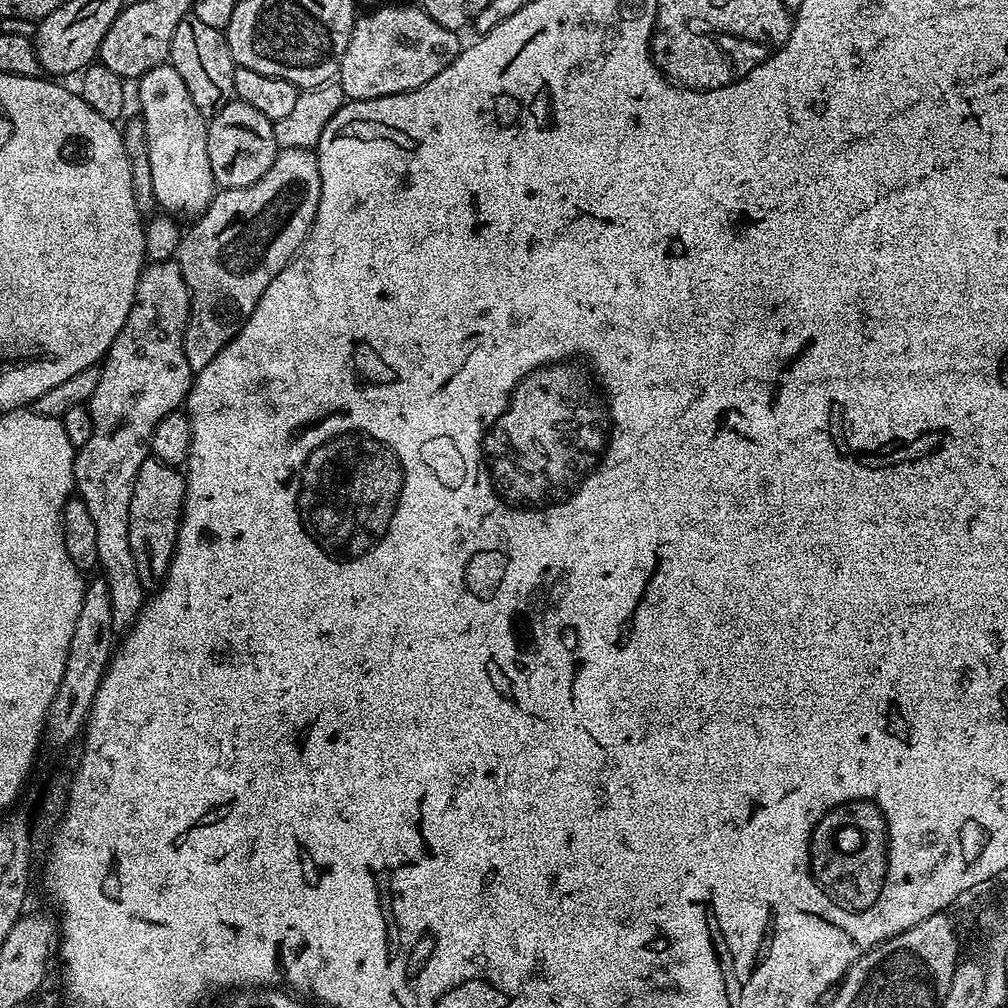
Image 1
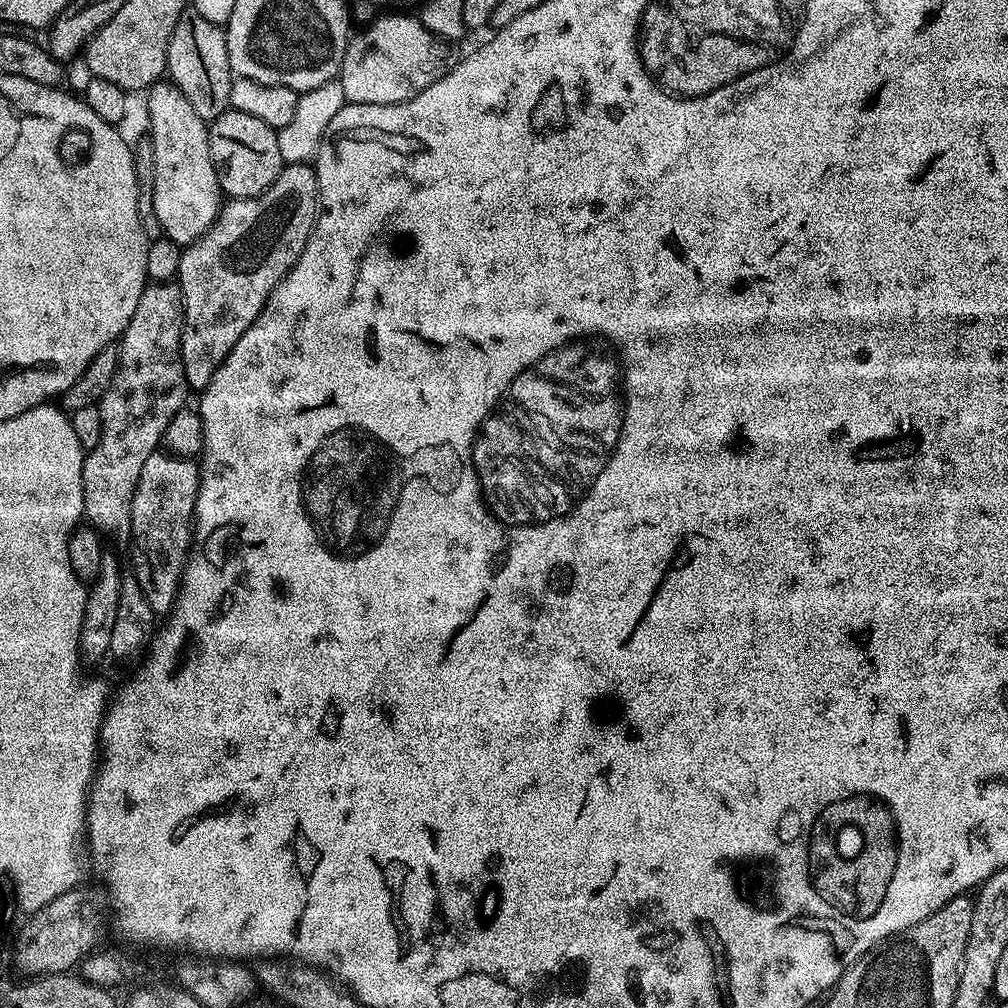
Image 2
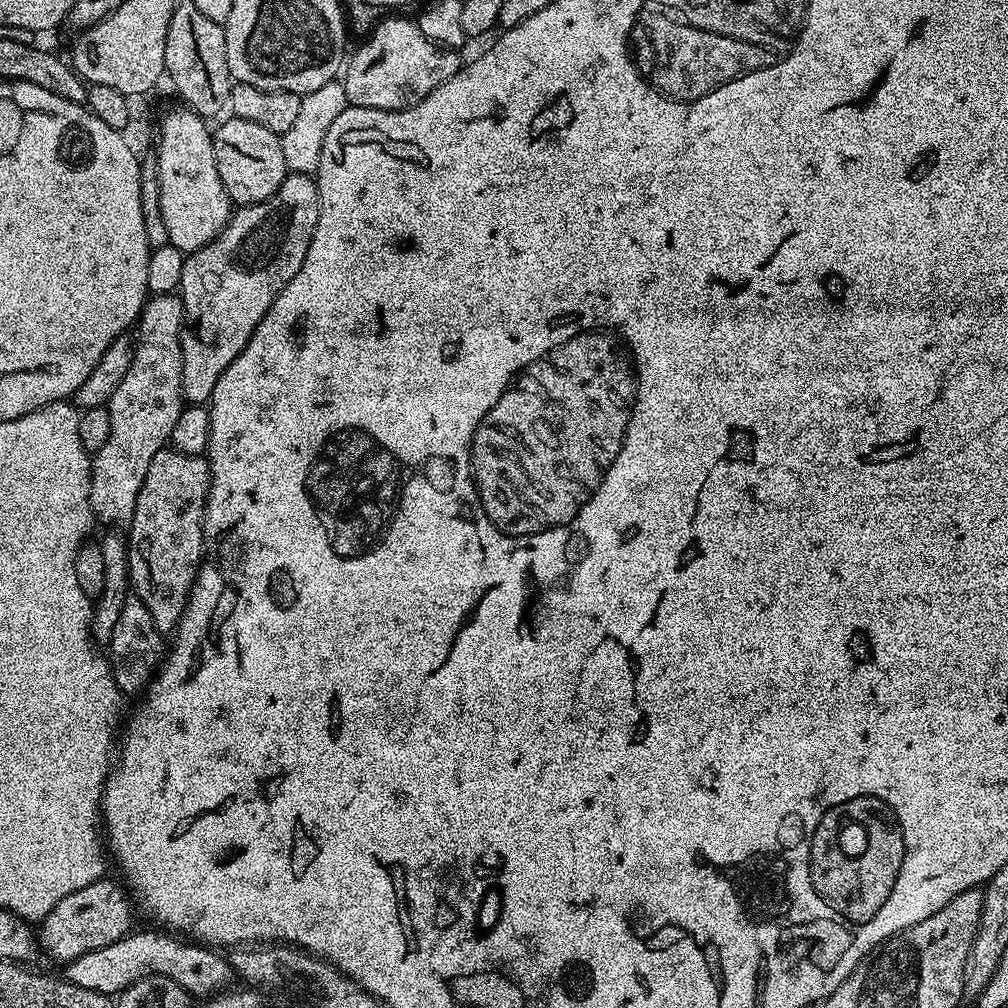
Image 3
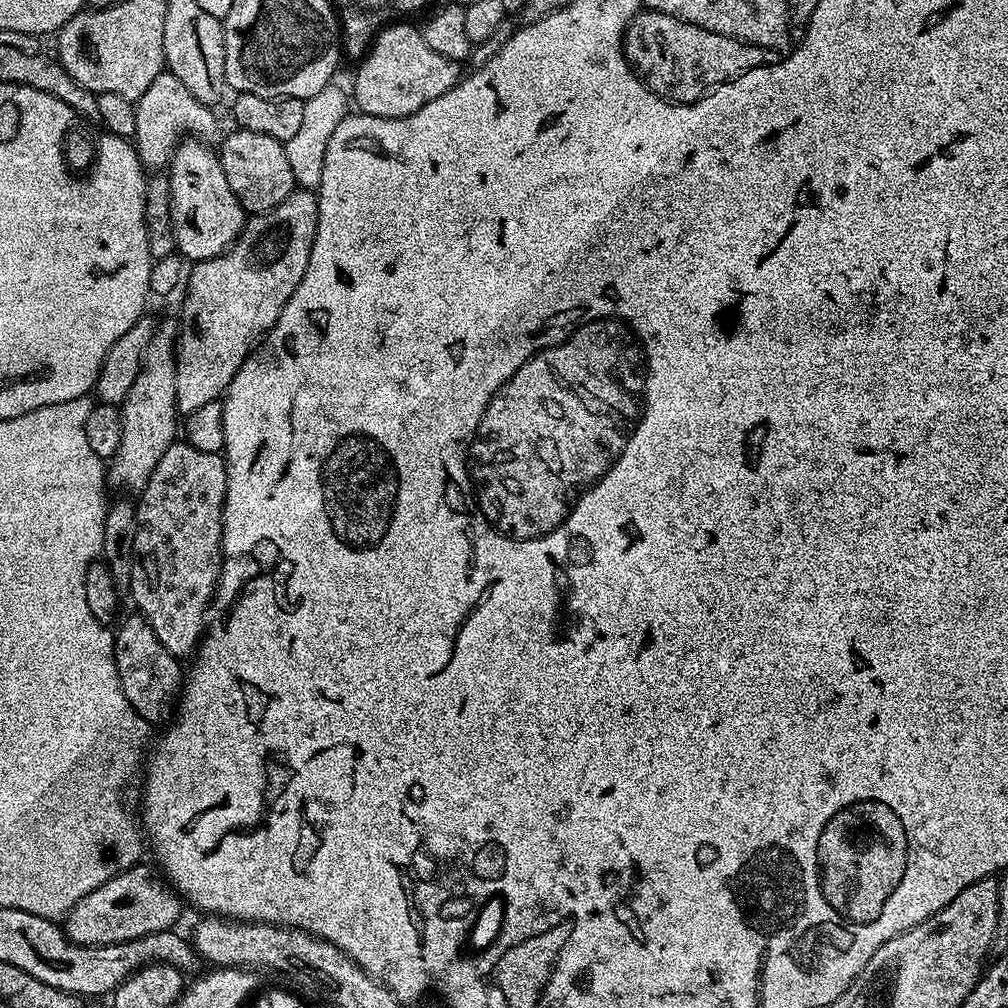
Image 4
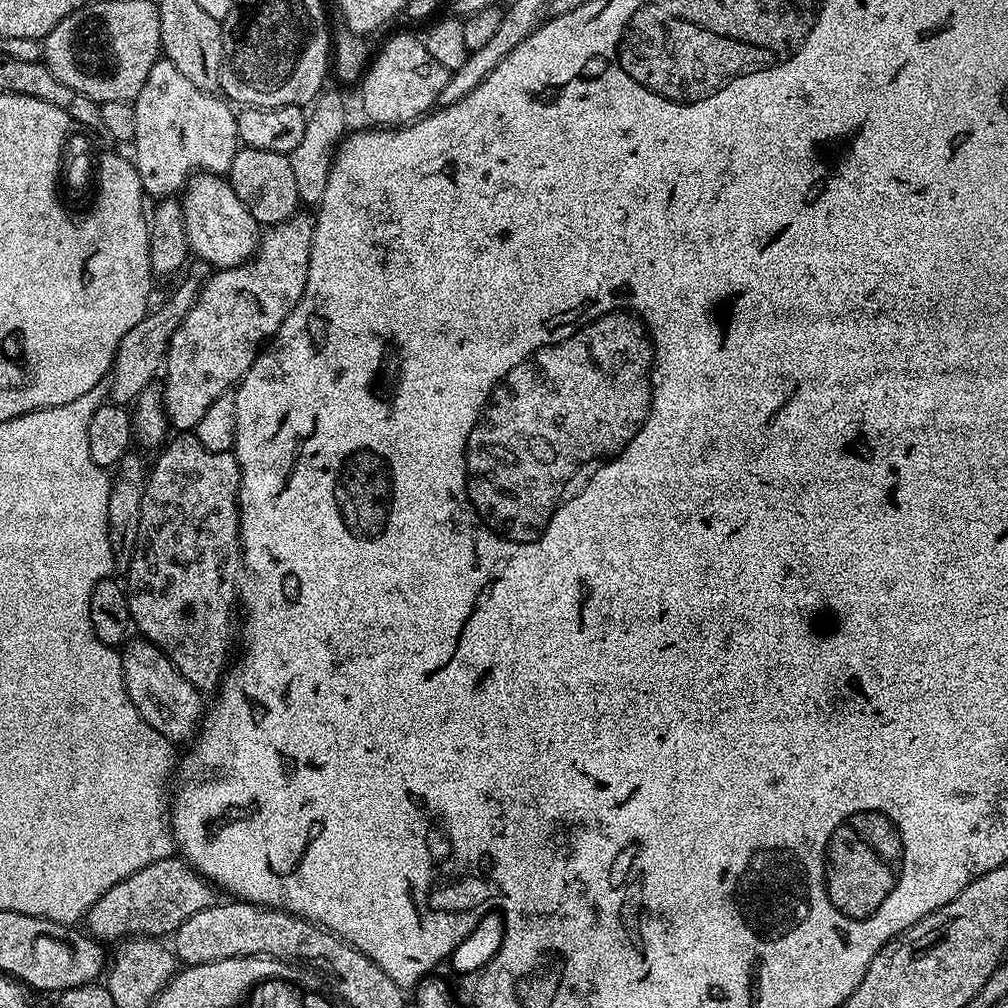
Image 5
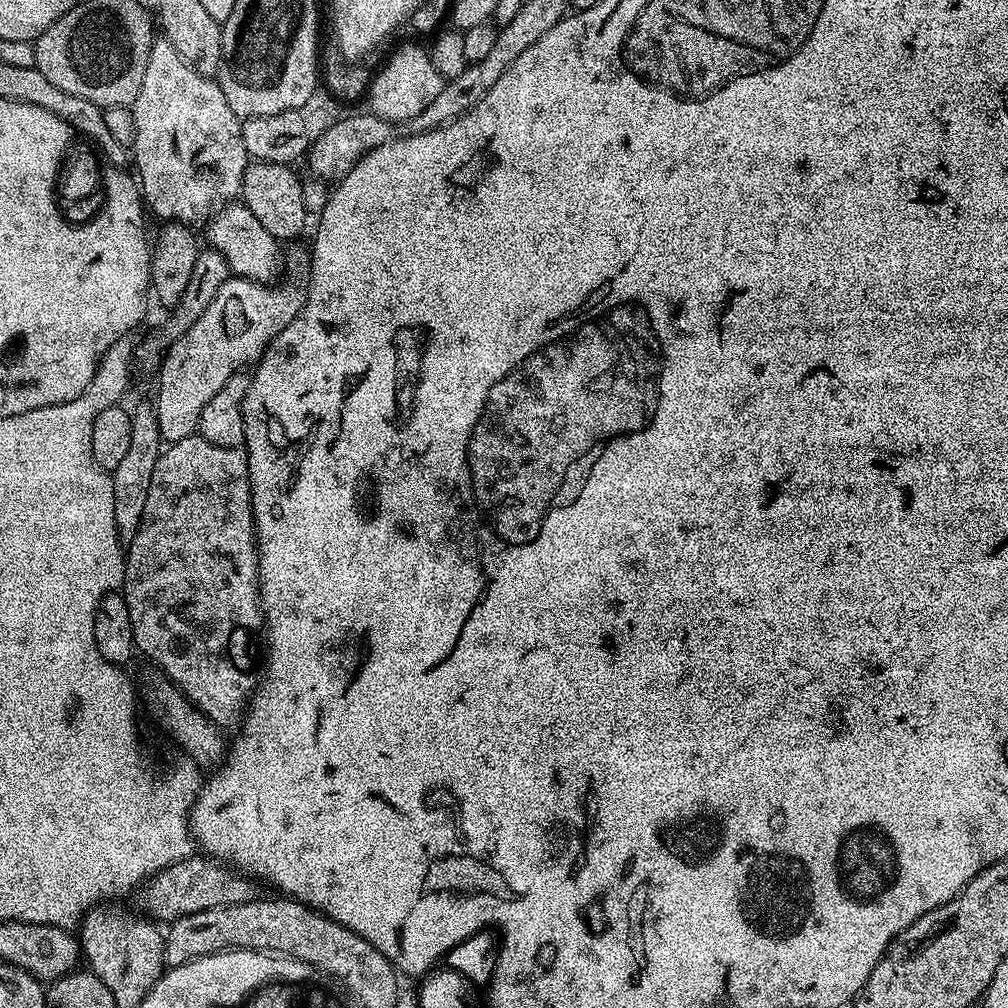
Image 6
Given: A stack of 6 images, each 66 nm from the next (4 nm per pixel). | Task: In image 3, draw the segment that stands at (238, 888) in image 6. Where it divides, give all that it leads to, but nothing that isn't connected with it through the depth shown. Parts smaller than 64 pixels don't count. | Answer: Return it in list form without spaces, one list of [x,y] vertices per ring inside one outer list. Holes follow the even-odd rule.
[[[101,878],[90,886],[82,886],[82,890],[74,890],[74,894],[66,894],[66,898],[62,898],[62,902],[58,902],[58,906],[54,906],[54,910],[50,910],[50,914],[39,921],[38,944],[41,949],[45,948],[54,959],[67,962],[82,958],[82,954],[90,954],[90,950],[102,950],[102,946],[110,946],[133,931],[133,901],[123,887],[120,889],[114,881],[108,879]]]

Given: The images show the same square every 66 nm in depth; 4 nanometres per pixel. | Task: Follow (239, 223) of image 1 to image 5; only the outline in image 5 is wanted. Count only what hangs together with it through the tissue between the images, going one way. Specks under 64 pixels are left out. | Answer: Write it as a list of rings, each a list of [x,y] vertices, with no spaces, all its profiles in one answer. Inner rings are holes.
[[[292,215],[288,220],[271,225],[261,235],[260,245],[251,260],[239,264],[237,268],[221,268],[209,275],[200,290],[199,298],[196,299],[196,305],[188,311],[178,330],[174,330],[162,369],[164,412],[168,416],[169,425],[177,433],[188,434],[196,429],[210,402],[225,395],[248,373],[250,366],[260,355],[262,345],[276,335],[276,331],[290,314],[290,310],[298,306],[306,290],[313,227],[314,220],[311,215]]]

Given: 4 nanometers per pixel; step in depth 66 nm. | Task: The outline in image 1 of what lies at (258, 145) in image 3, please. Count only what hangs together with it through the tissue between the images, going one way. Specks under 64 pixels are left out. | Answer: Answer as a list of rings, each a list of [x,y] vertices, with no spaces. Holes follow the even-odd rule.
[[[233,100],[208,123],[207,154],[211,173],[221,189],[252,185],[266,174],[279,151],[273,121],[248,103]]]

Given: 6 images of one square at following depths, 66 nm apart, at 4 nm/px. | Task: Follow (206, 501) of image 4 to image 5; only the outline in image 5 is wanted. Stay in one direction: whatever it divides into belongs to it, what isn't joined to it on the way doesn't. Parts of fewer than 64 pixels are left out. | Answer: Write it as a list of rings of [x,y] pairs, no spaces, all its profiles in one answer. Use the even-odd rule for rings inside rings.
[[[176,434],[171,437],[159,449],[156,461],[151,461],[150,467],[146,472],[146,479],[144,481],[144,493],[142,494],[142,518],[138,522],[138,538],[136,539],[136,545],[134,546],[134,554],[130,558],[130,562],[126,566],[126,572],[128,572],[128,580],[126,579],[126,595],[128,597],[128,609],[132,615],[132,623],[134,625],[135,631],[143,639],[148,640],[154,646],[158,646],[162,650],[162,654],[166,654],[166,658],[170,658],[170,662],[174,662],[174,666],[182,674],[182,678],[186,678],[190,683],[192,683],[199,690],[206,690],[206,688],[212,688],[211,690],[219,689],[221,679],[226,671],[226,663],[224,664],[224,659],[227,658],[228,643],[232,640],[232,607],[237,607],[238,604],[238,581],[242,576],[242,557],[240,555],[240,467],[236,461],[235,455],[232,452],[215,452],[214,450],[206,450],[206,446],[202,446],[202,442],[198,442],[195,435],[192,434]]]

